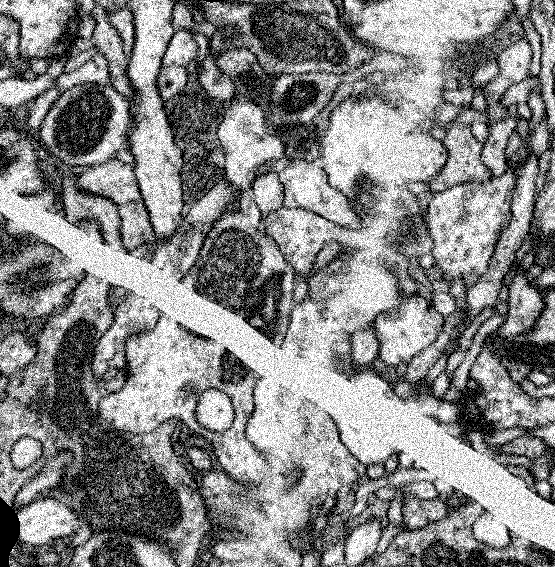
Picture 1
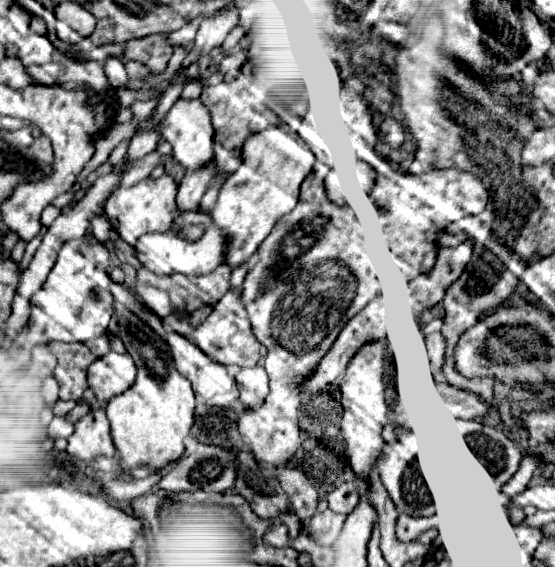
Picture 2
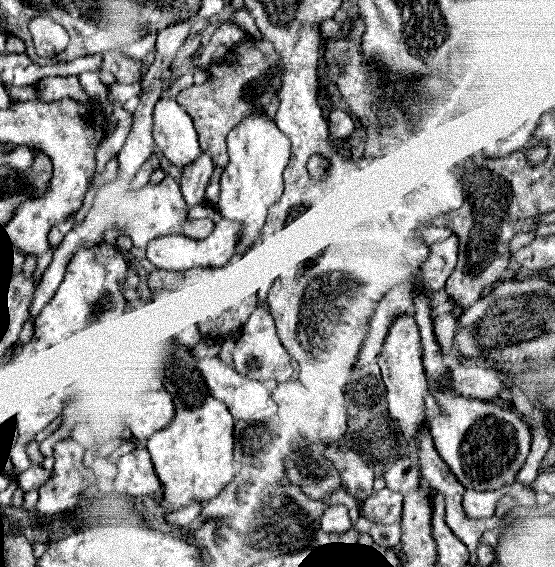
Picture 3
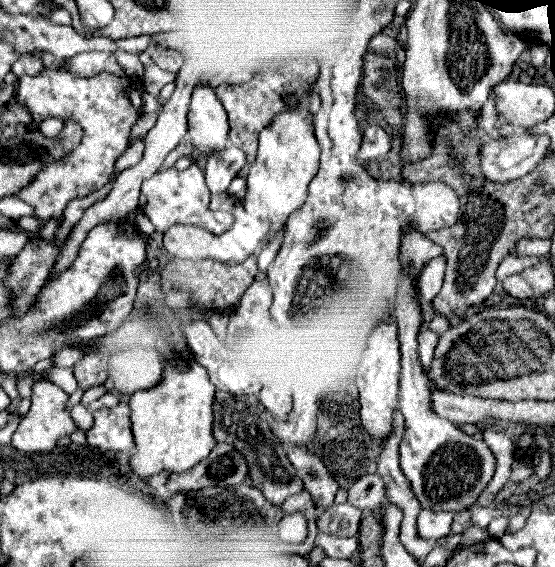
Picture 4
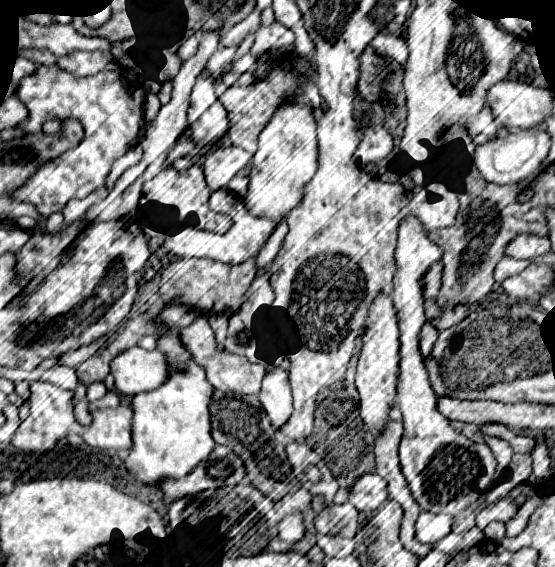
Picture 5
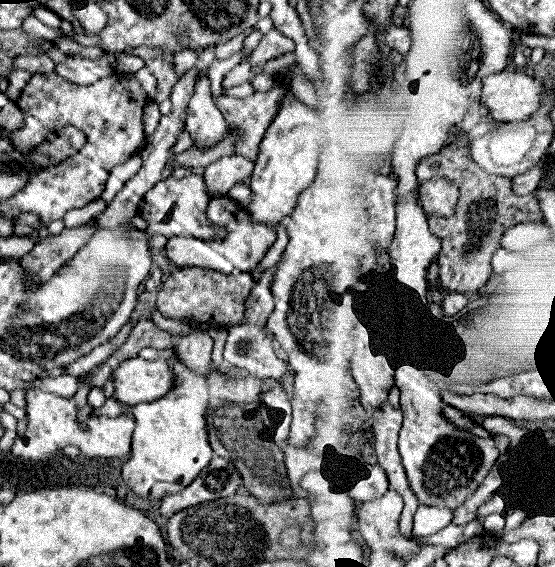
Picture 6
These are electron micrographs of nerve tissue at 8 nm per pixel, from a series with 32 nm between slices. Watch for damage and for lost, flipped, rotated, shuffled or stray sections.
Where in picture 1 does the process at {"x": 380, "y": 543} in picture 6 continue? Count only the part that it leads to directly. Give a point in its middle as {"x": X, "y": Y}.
{"x": 121, "y": 21}

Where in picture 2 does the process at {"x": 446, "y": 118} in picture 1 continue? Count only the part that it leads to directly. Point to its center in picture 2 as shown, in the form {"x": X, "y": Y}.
{"x": 81, "y": 410}

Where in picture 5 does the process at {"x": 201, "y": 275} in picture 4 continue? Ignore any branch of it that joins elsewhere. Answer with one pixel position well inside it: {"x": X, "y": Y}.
{"x": 204, "y": 285}

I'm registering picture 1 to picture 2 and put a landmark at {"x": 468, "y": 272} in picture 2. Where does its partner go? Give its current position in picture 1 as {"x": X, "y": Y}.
{"x": 93, "y": 343}

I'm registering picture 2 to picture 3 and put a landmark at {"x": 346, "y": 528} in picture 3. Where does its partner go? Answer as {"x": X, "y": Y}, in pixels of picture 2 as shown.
{"x": 285, "y": 546}

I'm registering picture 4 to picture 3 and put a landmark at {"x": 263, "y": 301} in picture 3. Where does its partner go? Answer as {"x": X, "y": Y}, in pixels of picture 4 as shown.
{"x": 262, "y": 276}

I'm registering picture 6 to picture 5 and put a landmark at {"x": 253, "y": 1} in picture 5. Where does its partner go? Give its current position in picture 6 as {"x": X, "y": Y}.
{"x": 253, "y": 10}

